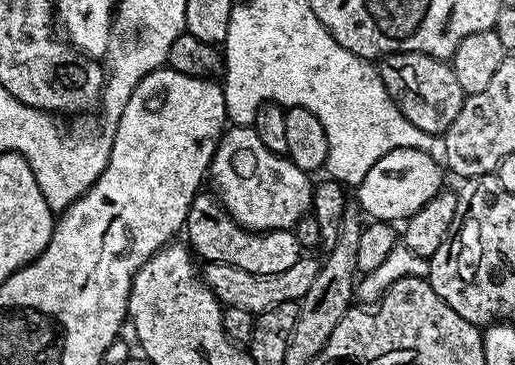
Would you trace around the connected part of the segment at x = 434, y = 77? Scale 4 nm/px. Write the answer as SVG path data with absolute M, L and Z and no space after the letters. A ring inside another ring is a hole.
M398 52L380 63L379 73L403 117L415 128L431 136L444 135L445 129L451 124L451 120L455 120L467 97L452 65L430 58L428 54Z

